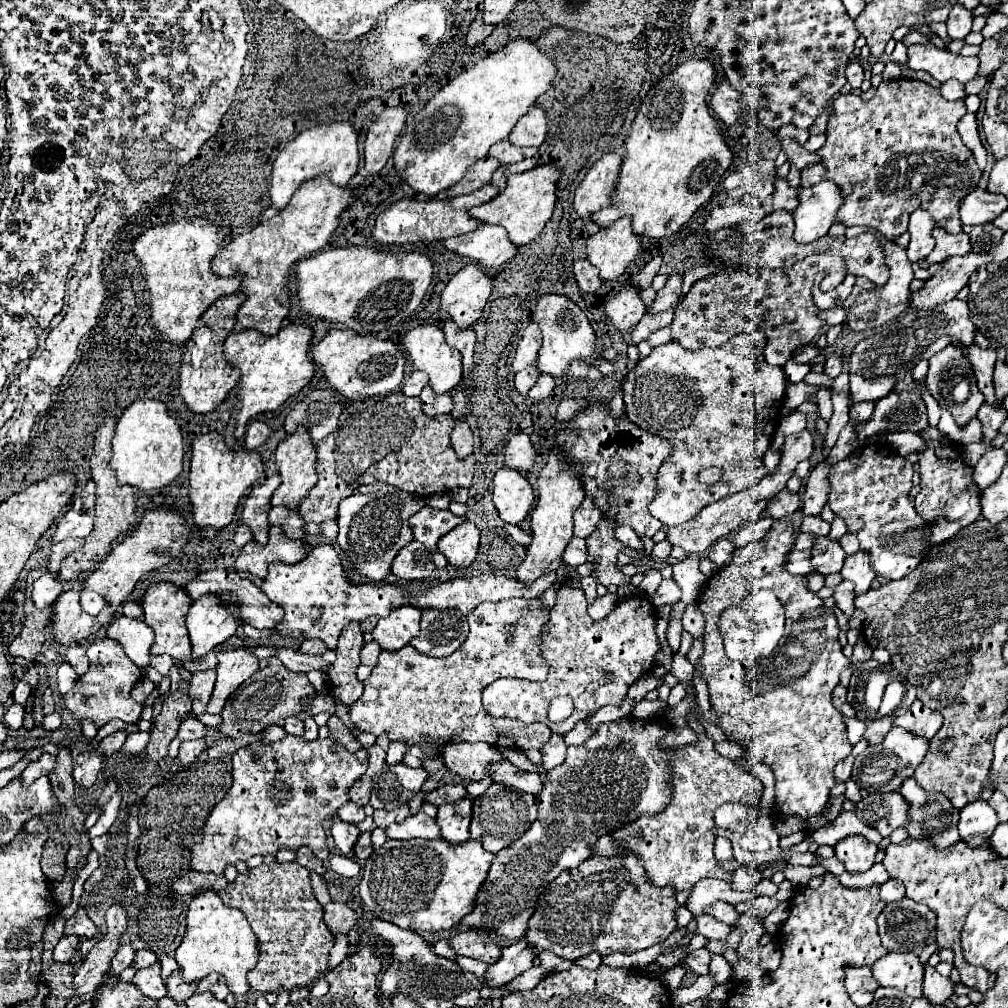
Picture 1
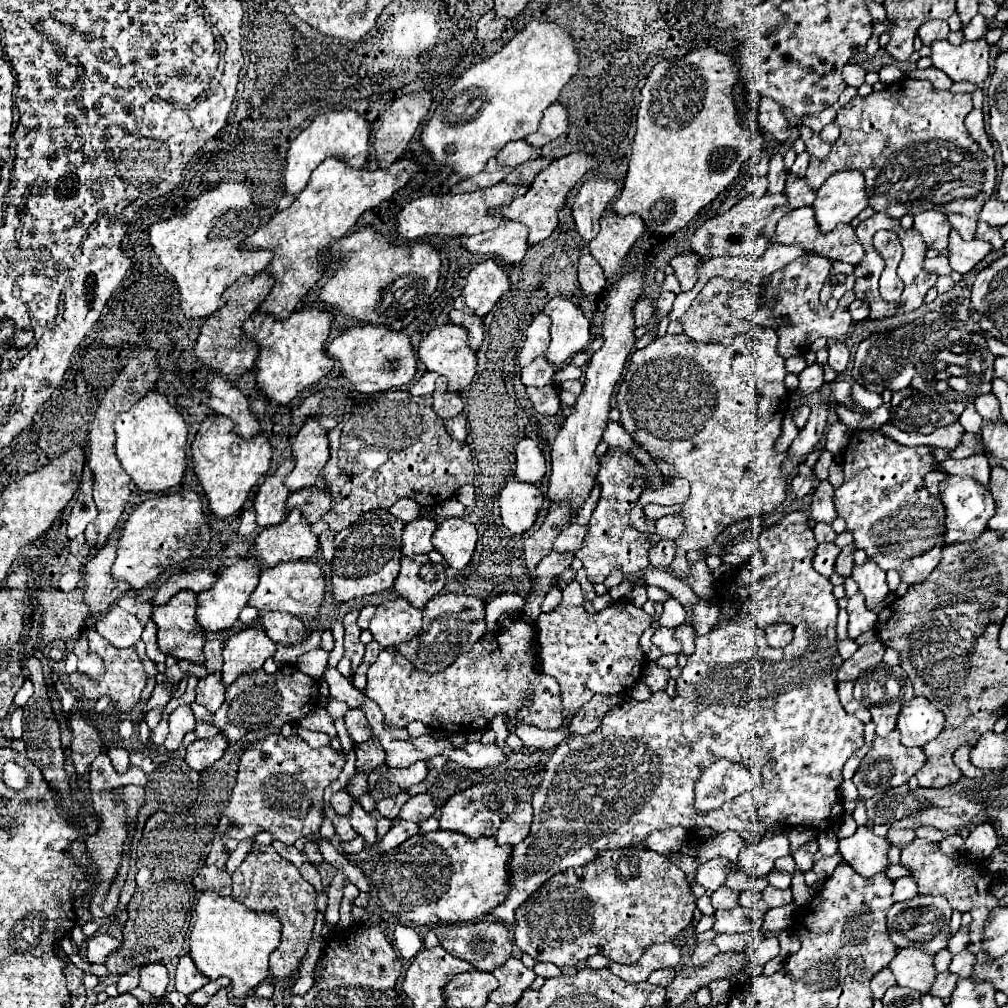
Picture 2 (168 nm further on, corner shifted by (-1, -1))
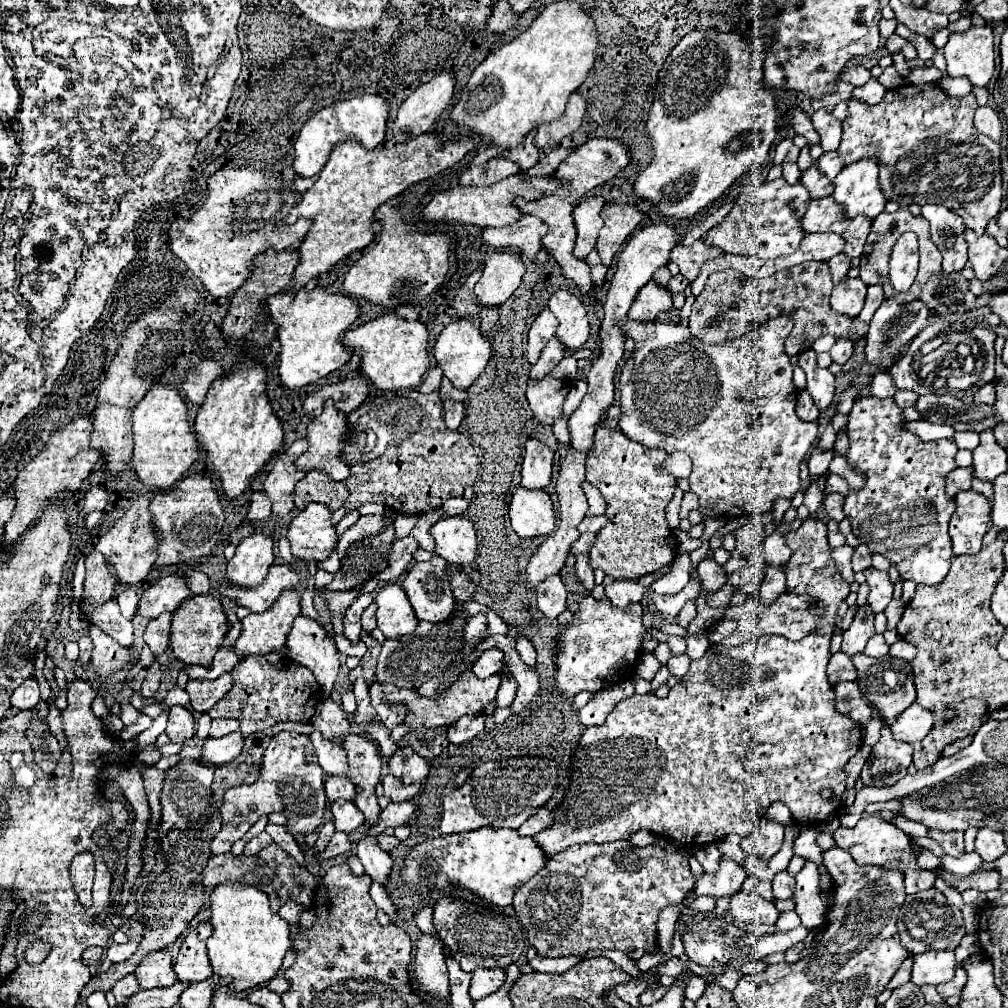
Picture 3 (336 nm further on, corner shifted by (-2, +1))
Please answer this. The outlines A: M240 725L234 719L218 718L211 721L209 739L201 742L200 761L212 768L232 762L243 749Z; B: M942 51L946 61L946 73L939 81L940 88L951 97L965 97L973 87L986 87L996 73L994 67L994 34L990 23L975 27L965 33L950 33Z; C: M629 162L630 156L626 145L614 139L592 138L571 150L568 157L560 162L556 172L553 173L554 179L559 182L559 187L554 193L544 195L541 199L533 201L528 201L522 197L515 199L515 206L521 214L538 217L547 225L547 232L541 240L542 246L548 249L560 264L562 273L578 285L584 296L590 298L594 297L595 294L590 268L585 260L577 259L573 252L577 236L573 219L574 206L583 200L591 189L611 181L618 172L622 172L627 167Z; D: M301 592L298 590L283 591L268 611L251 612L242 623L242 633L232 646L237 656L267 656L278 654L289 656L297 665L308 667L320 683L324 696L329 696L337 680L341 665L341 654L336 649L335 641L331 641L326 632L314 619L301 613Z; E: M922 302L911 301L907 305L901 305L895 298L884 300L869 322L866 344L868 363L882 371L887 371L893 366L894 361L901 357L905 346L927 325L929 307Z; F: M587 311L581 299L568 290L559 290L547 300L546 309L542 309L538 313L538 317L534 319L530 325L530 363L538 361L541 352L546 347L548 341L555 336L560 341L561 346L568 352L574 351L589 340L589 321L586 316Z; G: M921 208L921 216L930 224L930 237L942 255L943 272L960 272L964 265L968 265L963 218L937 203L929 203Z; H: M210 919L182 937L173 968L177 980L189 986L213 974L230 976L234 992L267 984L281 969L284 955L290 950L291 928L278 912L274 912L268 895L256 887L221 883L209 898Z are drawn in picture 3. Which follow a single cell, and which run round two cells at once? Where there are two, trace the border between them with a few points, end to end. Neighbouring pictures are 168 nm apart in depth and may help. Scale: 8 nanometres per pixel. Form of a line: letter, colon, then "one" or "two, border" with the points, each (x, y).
A: two, border (238, 730), (233, 730), (218, 737), (209, 737)
B: two, border (948, 76), (965, 77), (973, 86)
C: one
D: two, border (299, 614), (293, 619), (286, 635), (286, 654)
E: one
F: two, border (547, 305), (547, 308), (556, 318), (555, 335)
G: one
H: two, border (208, 921), (211, 931), (205, 941), (205, 946), (213, 973)

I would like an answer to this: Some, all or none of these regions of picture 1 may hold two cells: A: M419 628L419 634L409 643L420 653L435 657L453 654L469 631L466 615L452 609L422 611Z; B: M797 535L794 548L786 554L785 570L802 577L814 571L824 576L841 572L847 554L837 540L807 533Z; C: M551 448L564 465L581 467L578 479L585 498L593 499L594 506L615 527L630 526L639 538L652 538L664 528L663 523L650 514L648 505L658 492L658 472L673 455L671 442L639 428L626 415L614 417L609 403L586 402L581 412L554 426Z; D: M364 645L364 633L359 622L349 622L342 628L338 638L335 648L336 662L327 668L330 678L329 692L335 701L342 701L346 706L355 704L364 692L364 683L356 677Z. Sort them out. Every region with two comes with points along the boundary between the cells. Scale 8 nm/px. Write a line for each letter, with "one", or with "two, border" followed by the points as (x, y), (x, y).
A: one
B: two, border (815, 537), (810, 548), (808, 560), (814, 570)
C: one
D: one

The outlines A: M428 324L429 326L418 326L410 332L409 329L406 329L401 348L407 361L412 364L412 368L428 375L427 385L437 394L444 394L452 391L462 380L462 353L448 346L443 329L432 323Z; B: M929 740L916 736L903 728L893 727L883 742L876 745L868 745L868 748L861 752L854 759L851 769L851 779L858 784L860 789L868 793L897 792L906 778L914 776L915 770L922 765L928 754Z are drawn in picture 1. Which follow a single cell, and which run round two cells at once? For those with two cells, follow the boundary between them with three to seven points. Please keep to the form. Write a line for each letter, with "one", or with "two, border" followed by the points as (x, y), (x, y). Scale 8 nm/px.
A: one
B: one

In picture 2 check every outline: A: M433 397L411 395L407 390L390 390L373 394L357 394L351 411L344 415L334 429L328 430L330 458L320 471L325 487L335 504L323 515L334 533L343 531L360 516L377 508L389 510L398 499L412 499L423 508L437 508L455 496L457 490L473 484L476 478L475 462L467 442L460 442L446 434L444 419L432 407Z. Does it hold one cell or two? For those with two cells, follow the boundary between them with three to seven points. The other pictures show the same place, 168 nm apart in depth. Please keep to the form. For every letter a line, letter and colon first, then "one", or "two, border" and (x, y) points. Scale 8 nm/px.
A: one

